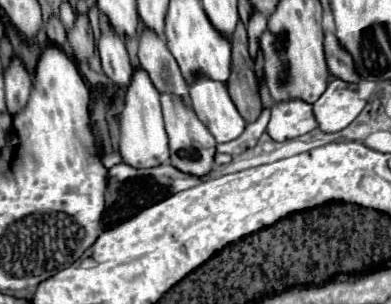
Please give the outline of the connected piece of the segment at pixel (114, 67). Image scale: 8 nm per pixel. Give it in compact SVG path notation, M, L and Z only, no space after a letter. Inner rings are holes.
M100 16L100 30L102 36L98 42L98 52L102 58L102 70L112 84L126 88L130 84L130 74L134 74L128 60L126 46L122 38L106 24L106 20L102 20L102 16Z

